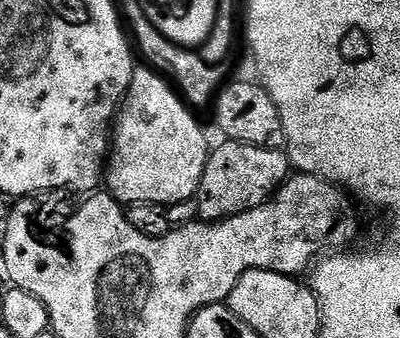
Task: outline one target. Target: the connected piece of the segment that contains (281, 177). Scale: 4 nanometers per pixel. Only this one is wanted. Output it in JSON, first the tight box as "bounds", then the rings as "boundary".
{"bounds":[193,142,289,222],"boundary":[[[223,142],[207,158],[205,174],[201,174],[199,189],[193,197],[198,219],[214,222],[233,218],[245,210],[253,210],[270,200],[289,176],[286,151],[278,148],[258,148],[248,144]]]}

